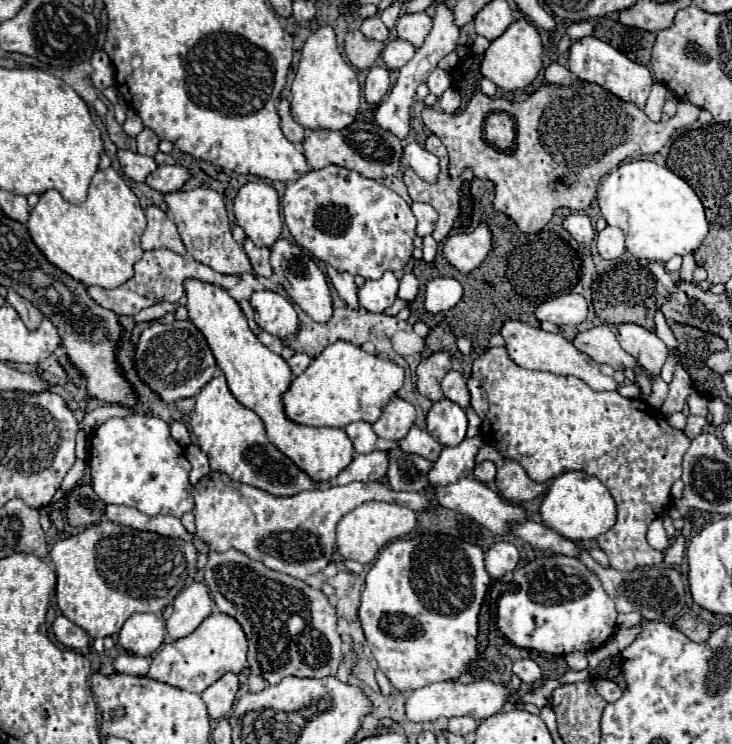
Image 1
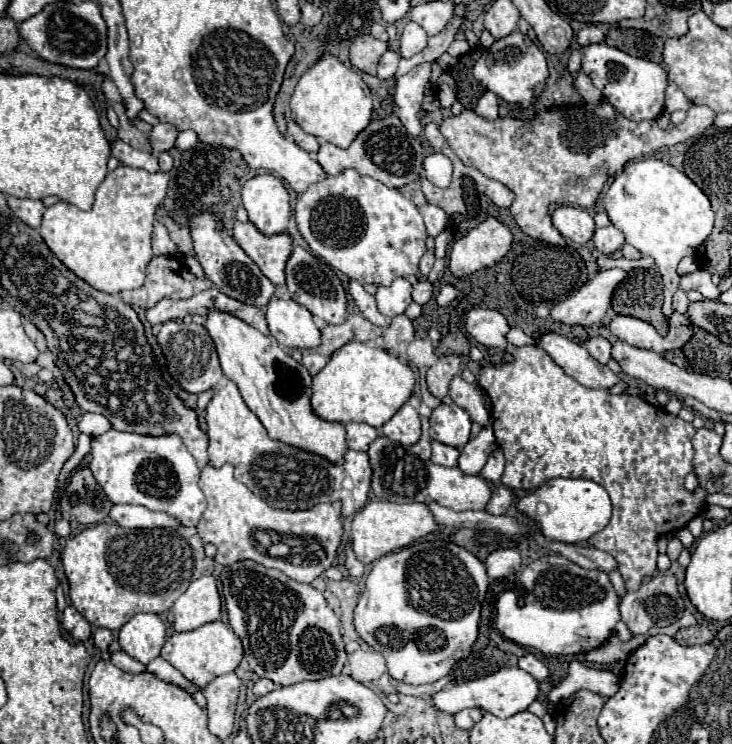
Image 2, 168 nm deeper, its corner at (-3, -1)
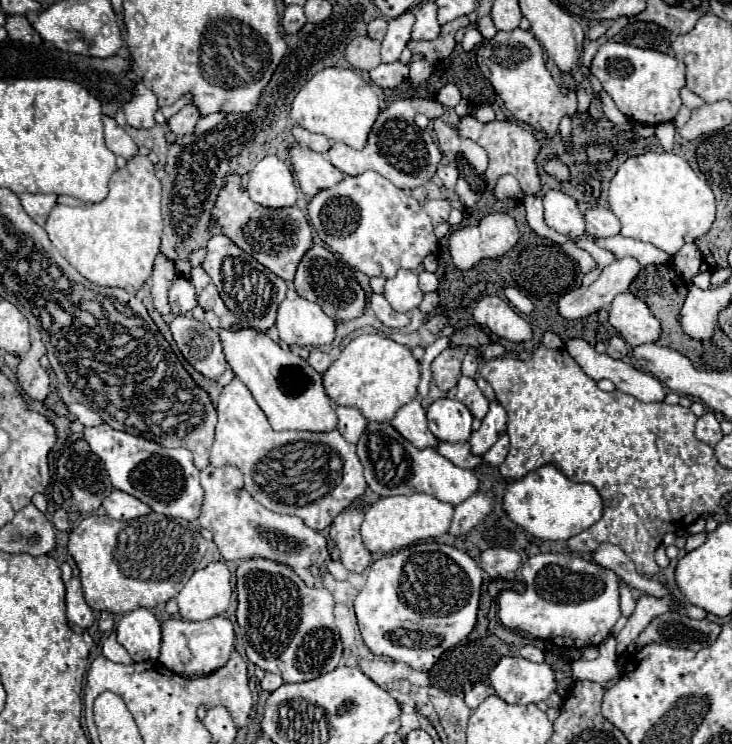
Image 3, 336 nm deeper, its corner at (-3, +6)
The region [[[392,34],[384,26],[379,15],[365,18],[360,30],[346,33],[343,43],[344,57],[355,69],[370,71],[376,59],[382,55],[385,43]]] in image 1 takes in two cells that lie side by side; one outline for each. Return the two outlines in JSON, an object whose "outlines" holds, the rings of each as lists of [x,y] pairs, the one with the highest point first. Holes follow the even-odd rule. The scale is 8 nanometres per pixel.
{"outlines":[[[[379,15],[363,19],[360,31],[366,36],[366,38],[382,42],[387,42],[393,34],[391,31],[388,31],[386,26],[384,26]]],[[[360,30],[346,33],[343,43],[344,57],[359,71],[370,71],[382,55],[386,42],[366,38]]]]}

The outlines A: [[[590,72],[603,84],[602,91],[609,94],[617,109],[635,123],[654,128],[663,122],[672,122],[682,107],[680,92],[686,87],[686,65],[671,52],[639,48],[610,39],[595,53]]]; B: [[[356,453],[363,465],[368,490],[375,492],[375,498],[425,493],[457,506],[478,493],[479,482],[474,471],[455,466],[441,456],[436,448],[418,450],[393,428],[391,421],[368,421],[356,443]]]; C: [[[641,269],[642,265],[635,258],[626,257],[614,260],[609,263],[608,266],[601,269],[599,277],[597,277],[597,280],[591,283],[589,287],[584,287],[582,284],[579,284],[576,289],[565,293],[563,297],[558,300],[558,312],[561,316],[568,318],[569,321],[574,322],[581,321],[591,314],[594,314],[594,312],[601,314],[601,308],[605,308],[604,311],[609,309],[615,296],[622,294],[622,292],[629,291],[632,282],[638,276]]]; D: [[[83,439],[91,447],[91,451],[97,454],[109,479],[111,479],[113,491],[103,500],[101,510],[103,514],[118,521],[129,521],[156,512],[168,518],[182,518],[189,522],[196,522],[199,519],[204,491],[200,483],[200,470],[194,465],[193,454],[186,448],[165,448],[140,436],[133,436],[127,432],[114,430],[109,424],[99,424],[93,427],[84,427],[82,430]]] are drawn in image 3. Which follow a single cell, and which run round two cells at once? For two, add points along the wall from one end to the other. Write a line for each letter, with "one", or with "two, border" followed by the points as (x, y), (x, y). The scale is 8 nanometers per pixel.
A: one
B: one
C: one
D: two, border (114, 489), (122, 489), (134, 495), (151, 511)

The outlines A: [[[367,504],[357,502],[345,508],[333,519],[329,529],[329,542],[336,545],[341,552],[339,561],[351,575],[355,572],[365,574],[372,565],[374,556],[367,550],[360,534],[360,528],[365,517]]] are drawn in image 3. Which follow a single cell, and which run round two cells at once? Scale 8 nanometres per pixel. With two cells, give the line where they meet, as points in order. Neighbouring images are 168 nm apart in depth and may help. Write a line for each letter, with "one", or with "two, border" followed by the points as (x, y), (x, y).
A: one

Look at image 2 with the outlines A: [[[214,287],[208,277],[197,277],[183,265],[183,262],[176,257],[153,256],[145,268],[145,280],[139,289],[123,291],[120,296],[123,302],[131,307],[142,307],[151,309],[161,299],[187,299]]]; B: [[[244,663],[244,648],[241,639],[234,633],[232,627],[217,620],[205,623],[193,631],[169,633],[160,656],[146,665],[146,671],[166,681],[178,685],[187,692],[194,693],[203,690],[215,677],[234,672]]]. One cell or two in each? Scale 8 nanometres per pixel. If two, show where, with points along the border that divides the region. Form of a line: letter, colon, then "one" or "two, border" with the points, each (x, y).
A: one
B: two, border (159, 656), (176, 668), (197, 689)

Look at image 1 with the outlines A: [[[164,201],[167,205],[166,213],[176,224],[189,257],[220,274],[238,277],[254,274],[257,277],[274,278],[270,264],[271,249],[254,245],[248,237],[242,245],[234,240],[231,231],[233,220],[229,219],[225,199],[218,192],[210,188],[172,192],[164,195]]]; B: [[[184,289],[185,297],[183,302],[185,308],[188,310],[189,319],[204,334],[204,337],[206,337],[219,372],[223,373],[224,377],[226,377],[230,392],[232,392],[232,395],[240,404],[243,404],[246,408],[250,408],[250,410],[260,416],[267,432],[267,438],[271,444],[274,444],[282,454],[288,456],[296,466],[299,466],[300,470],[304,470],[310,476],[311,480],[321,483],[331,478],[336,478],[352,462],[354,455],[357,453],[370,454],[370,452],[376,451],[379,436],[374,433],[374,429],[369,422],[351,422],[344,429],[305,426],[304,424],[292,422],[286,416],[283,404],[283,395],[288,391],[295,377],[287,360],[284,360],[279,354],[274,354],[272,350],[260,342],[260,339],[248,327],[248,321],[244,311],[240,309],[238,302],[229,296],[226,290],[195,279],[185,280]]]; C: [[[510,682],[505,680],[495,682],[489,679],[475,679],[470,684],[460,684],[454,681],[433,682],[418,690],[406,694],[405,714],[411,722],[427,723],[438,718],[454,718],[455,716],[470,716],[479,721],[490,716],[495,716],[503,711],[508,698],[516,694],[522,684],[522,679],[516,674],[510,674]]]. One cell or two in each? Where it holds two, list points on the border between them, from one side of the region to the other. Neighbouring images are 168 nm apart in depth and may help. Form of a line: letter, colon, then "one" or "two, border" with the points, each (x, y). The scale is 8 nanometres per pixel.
A: two, border (241, 245), (251, 263), (253, 273)
B: two, border (343, 429), (351, 441), (356, 453)
C: one

